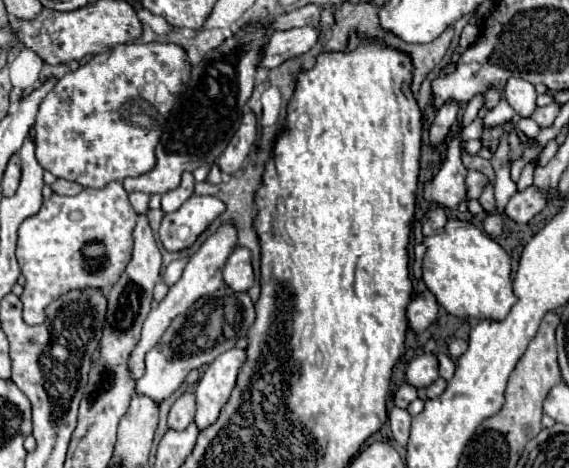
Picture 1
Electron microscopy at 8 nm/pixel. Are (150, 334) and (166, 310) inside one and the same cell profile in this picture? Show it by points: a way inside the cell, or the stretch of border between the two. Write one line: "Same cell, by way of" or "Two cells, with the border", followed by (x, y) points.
Same cell, by way of (155, 321)

